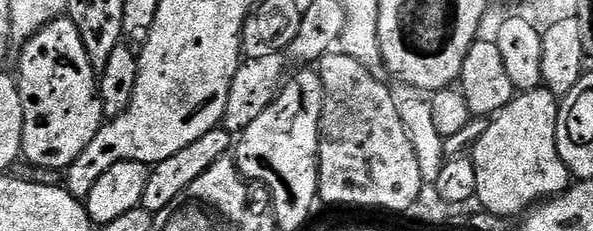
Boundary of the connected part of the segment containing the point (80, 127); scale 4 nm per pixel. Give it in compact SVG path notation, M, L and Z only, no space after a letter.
M60 18L49 22L39 31L36 36L29 37L22 45L23 53L19 56L19 74L17 73L17 81L21 96L21 105L24 110L24 132L23 132L23 149L22 159L28 160L31 164L36 164L39 168L59 168L65 170L72 162L74 162L81 154L81 150L85 150L85 146L89 146L89 142L93 142L93 138L103 127L105 117L103 114L103 103L99 97L99 81L97 79L97 69L91 65L89 54L85 50L85 42L81 42L81 34L77 30L77 26L70 18Z

